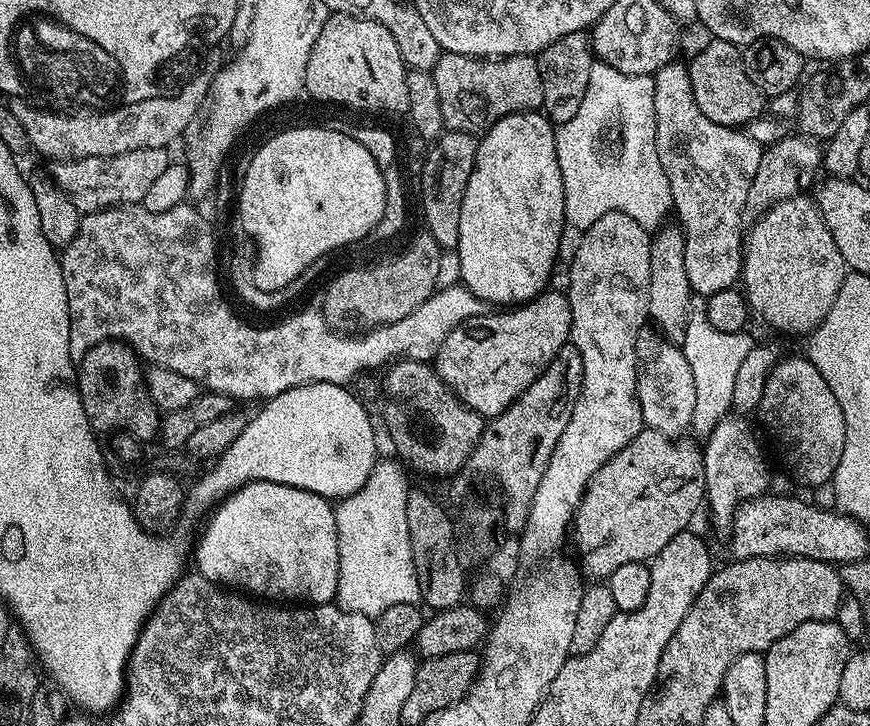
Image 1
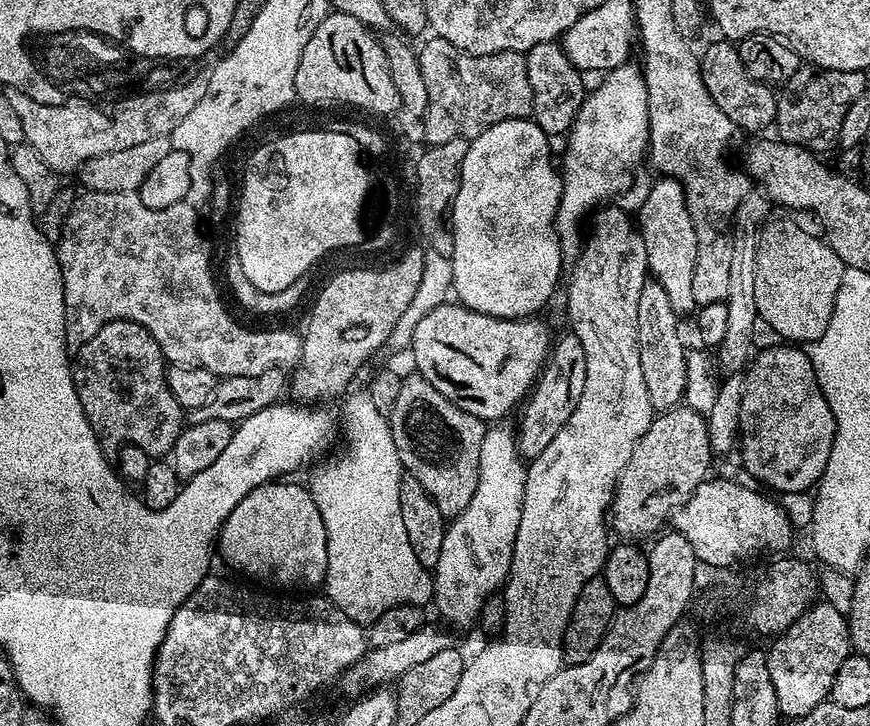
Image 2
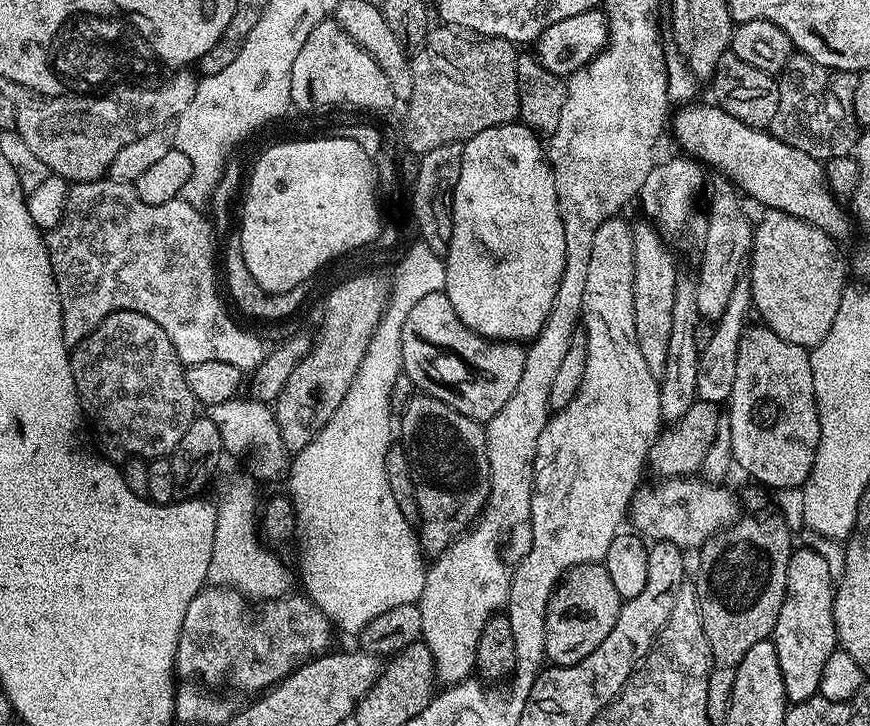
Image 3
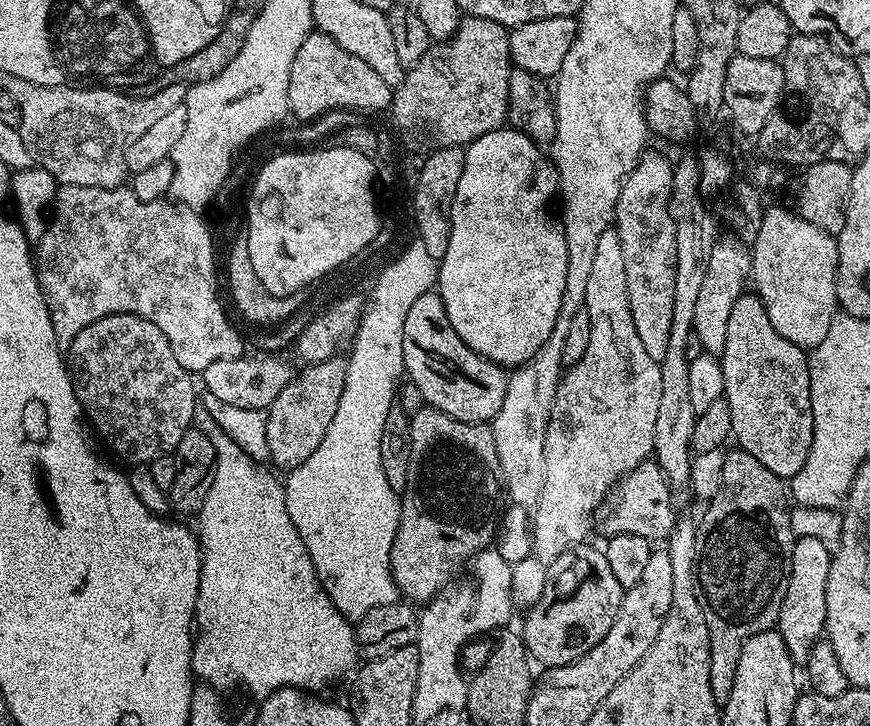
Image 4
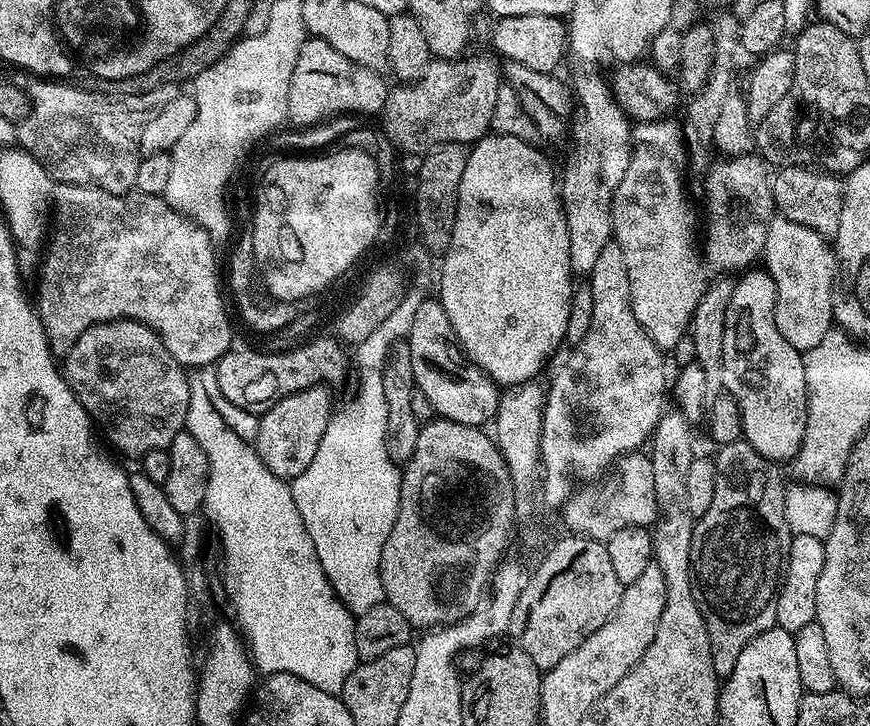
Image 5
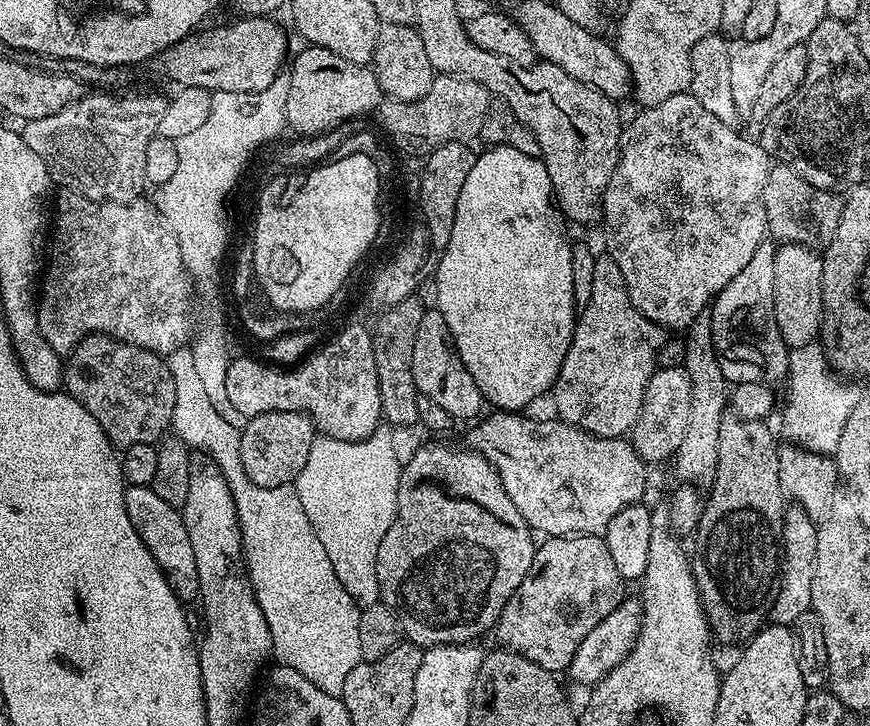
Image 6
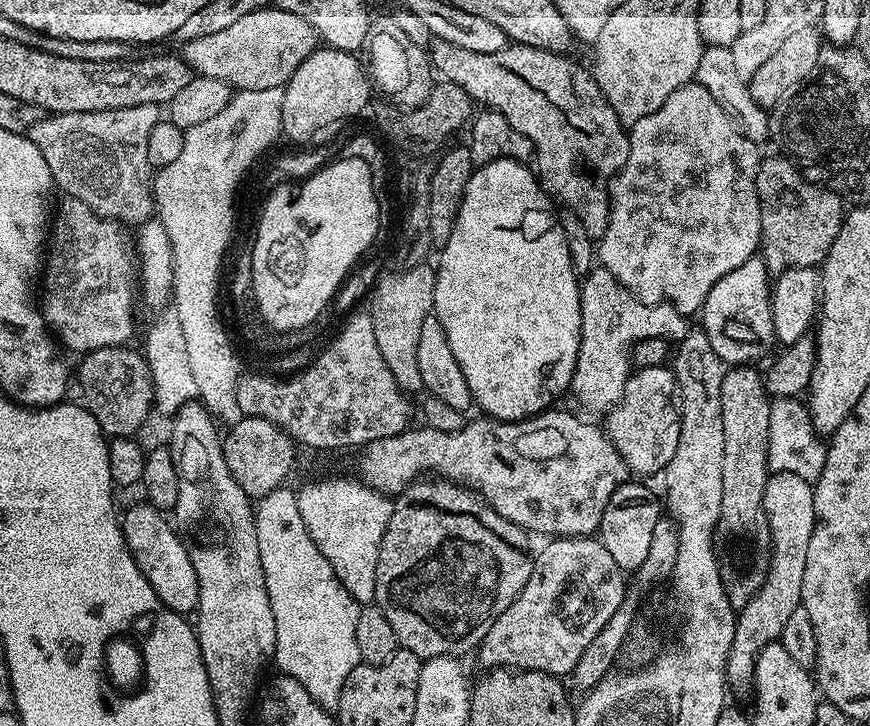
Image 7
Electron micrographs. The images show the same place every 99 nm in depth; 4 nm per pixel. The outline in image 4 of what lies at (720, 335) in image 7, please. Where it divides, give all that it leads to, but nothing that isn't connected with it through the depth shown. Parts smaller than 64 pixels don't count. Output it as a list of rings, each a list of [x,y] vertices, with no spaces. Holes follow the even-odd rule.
[[[745,294],[736,299],[734,310],[730,310],[726,346],[719,361],[725,374],[723,399],[730,406],[732,436],[740,443],[737,444],[739,451],[754,454],[754,458],[758,458],[766,470],[781,478],[791,478],[798,474],[798,470],[806,466],[806,454],[810,454],[810,442],[814,438],[810,370],[805,349],[794,346],[794,342],[786,342],[786,338],[774,330],[774,322],[770,322],[770,314],[766,314],[766,306],[759,296]]]

